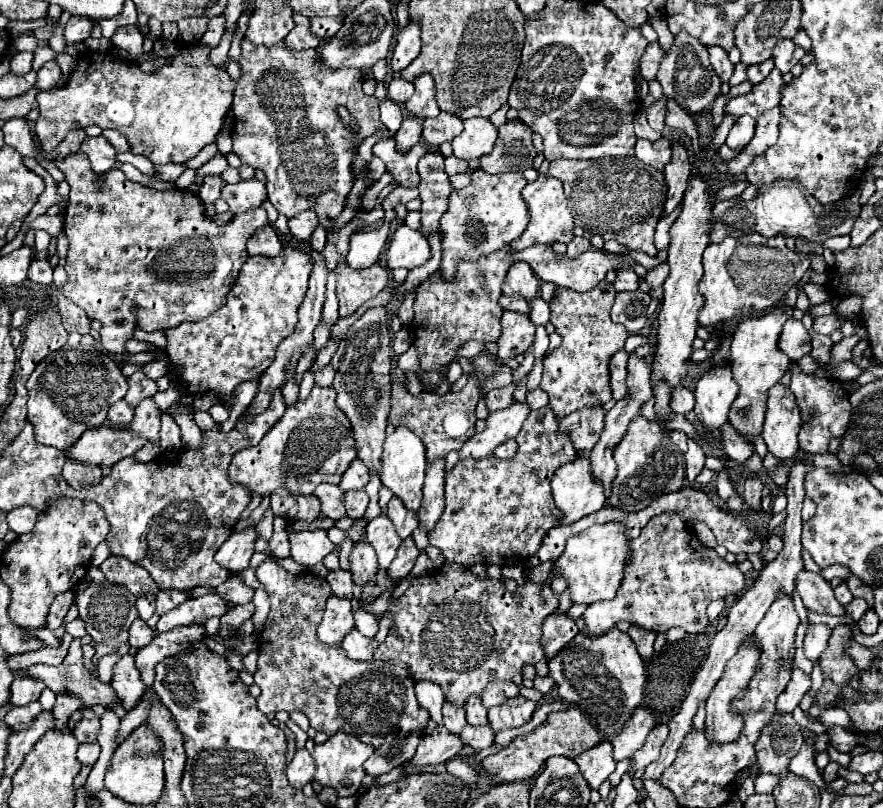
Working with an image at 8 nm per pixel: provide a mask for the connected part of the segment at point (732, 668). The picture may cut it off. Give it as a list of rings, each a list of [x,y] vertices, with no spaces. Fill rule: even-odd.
[[[739,646],[737,654],[729,660],[729,664],[725,666],[725,672],[721,676],[721,680],[717,682],[717,688],[713,688],[713,692],[709,694],[709,700],[707,700],[707,720],[705,720],[705,732],[707,732],[707,738],[711,742],[729,742],[729,740],[735,740],[741,732],[741,718],[731,714],[731,702],[735,700],[737,694],[741,694],[751,676],[755,674],[755,666],[757,666],[757,660],[759,660],[759,650],[757,648],[747,648],[747,646]]]

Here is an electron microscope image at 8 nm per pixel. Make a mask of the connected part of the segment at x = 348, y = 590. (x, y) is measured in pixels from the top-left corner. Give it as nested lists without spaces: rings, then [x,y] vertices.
[[[331,570],[325,580],[329,582],[331,590],[337,594],[337,596],[343,596],[343,598],[353,598],[353,580],[351,580],[351,572],[347,570]]]

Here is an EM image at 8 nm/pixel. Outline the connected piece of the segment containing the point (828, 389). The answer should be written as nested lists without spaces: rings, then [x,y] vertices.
[[[793,368],[791,378],[791,392],[797,398],[797,404],[803,414],[803,428],[799,432],[799,448],[807,454],[825,454],[829,450],[829,440],[839,438],[845,434],[845,428],[849,424],[851,404],[849,393],[844,384],[833,378],[815,378],[811,374],[803,374],[799,368]]]

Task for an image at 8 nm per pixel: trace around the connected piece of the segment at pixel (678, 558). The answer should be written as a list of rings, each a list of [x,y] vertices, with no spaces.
[[[663,512],[659,516],[653,516],[647,526],[641,530],[641,536],[631,540],[631,562],[625,570],[625,580],[617,592],[617,596],[609,602],[597,602],[585,610],[585,624],[587,632],[593,636],[605,634],[611,630],[617,622],[627,620],[631,624],[639,624],[645,630],[651,632],[667,632],[669,628],[683,628],[689,634],[699,634],[709,624],[707,620],[707,606],[713,600],[725,598],[729,594],[737,594],[745,586],[745,576],[737,568],[737,564],[727,564],[723,558],[717,556],[713,548],[703,546],[693,532],[687,532],[685,520],[677,512]]]

